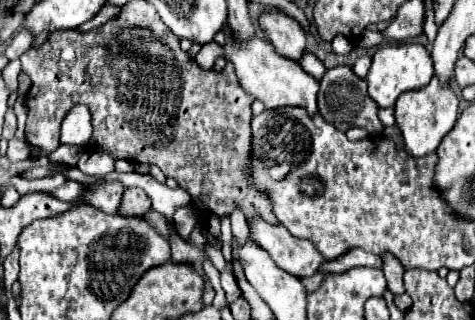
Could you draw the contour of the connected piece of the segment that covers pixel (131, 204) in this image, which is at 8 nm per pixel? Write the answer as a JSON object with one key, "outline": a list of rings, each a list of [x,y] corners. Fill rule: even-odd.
{"outline":[[[126,188],[122,196],[122,214],[140,216],[150,210],[150,198],[142,188]]]}

